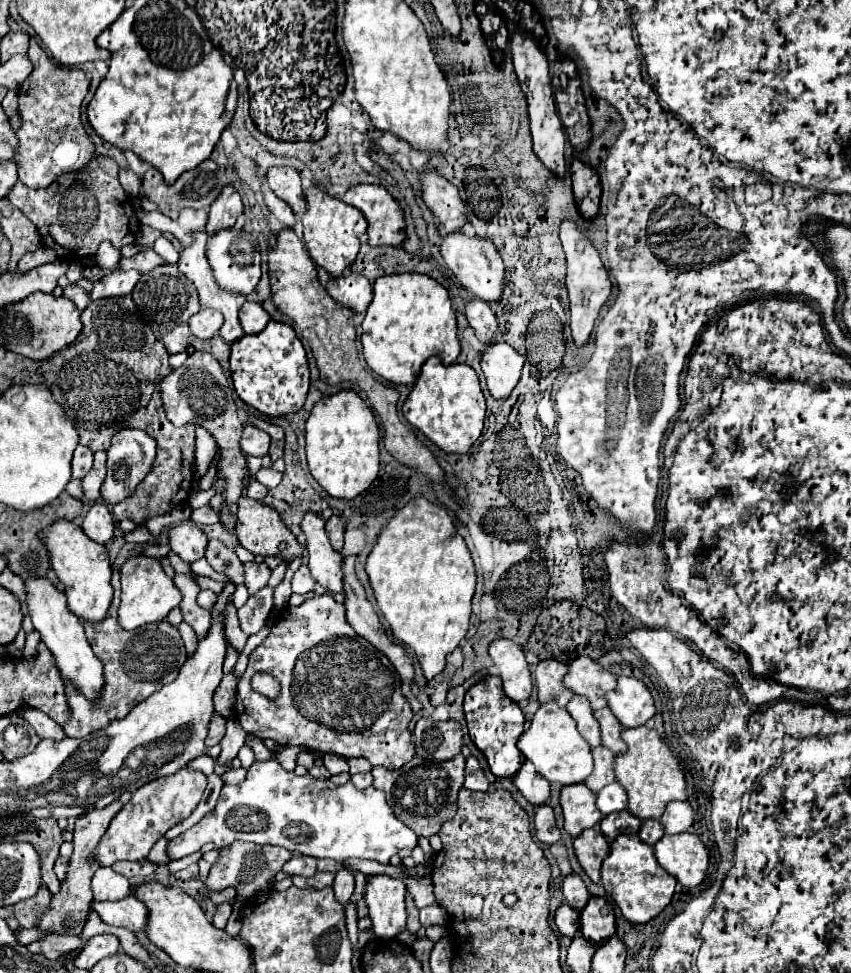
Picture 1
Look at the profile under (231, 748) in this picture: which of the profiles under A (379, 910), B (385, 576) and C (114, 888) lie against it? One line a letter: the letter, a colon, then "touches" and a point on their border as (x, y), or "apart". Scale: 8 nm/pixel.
A: apart
B: apart
C: apart

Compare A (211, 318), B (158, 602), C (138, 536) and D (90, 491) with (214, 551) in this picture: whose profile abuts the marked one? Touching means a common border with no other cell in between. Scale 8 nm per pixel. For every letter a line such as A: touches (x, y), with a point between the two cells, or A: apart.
A: apart
B: apart
C: apart
D: apart

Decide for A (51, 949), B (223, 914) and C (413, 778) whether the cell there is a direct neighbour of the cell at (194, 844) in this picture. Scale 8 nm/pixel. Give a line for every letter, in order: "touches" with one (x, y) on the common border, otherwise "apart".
A: apart
B: apart
C: touches (393, 812)

